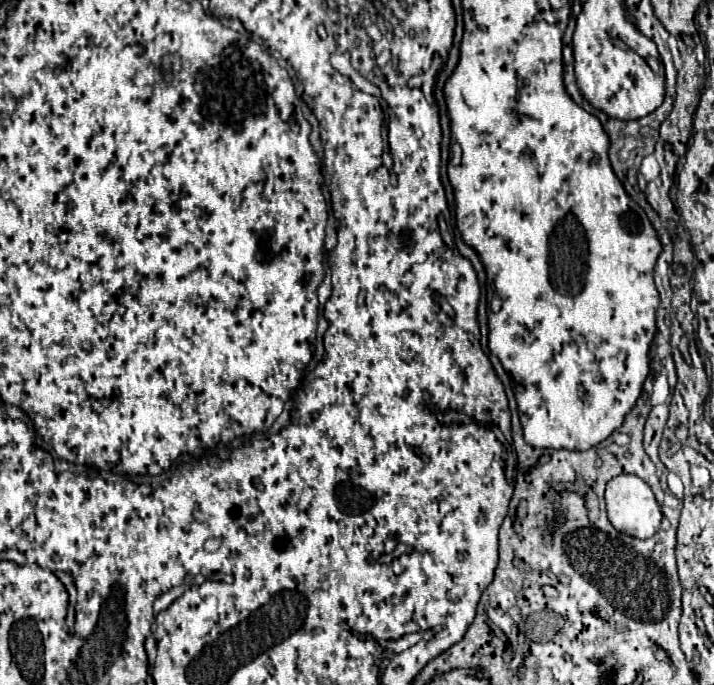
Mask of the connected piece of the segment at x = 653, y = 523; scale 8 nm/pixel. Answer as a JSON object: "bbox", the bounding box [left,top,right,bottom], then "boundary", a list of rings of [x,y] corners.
{"bbox":[605,474,663,538],"boundary":[[[621,474],[615,476],[607,482],[605,488],[605,502],[607,502],[607,512],[609,512],[609,520],[617,530],[623,530],[625,534],[631,534],[635,538],[651,538],[663,520],[661,508],[651,492],[651,488],[633,474]]]}

